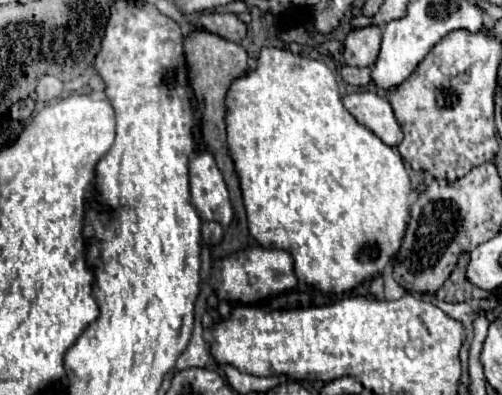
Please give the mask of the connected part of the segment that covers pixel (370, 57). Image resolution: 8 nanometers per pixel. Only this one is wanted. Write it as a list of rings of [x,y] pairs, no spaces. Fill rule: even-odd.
[[[380,26],[356,28],[344,42],[344,60],[348,66],[374,66],[382,44]]]

